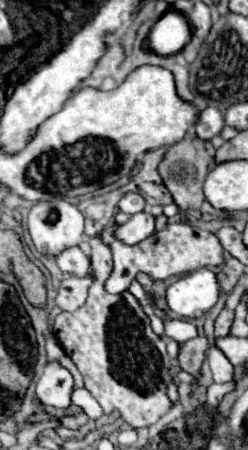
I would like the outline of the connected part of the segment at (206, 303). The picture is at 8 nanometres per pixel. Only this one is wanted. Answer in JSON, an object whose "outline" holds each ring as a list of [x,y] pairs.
{"outline":[[[201,268],[169,286],[167,304],[177,316],[195,320],[215,306],[215,302],[219,300],[219,292],[221,288],[215,272],[211,272],[209,268]]]}

